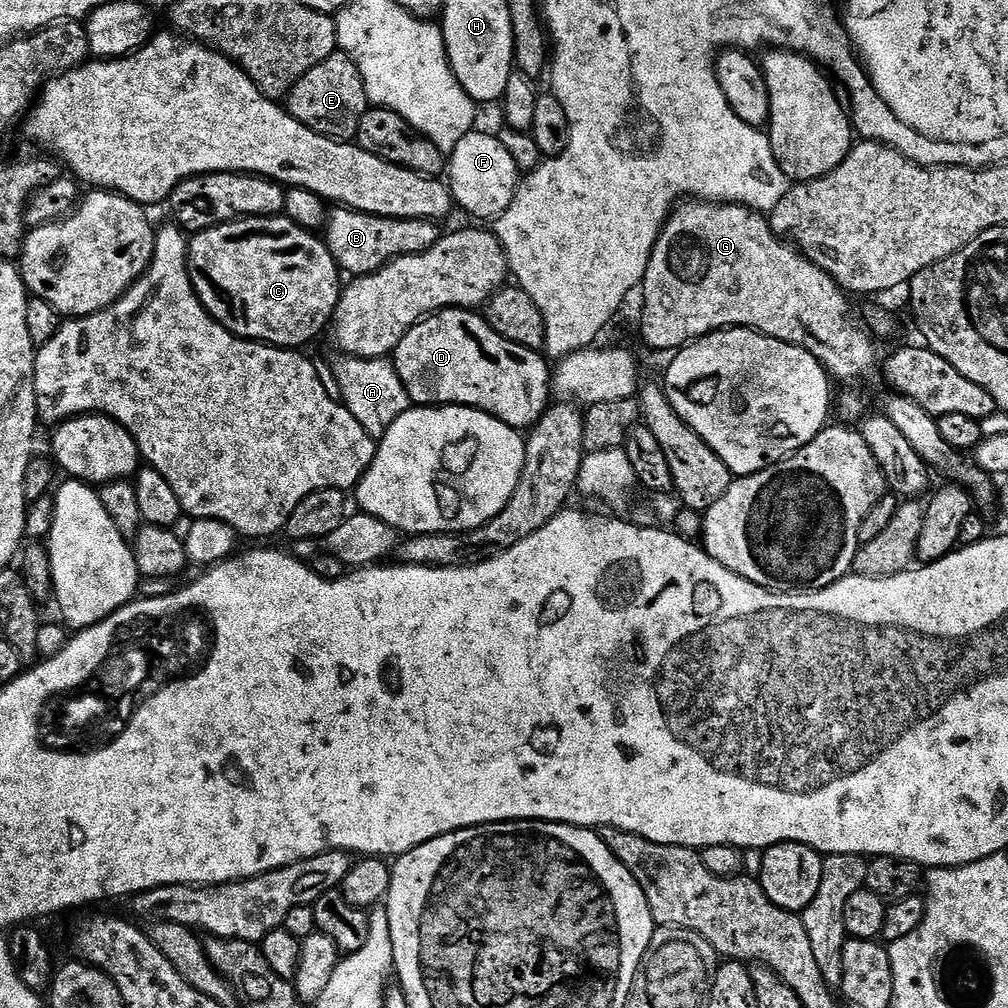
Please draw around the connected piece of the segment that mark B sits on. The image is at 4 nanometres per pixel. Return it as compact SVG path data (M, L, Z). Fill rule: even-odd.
M336 206L327 213L326 243L341 273L355 278L378 271L397 256L412 256L433 248L442 232L430 220L395 220L389 216L371 216L352 208Z

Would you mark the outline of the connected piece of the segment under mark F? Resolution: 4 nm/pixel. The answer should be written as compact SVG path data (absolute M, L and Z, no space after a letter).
M473 130L458 142L446 164L446 180L452 190L453 201L472 216L491 222L508 211L520 187L522 173L516 168L510 150L499 141L496 134Z

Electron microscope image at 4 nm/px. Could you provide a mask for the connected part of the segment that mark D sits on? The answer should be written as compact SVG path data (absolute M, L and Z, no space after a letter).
M446 308L424 317L398 342L394 353L396 373L402 378L402 386L413 405L461 404L464 408L482 410L517 430L531 429L550 407L548 395L553 395L554 384L547 362L537 349L518 346L502 338L479 311L467 308Z

